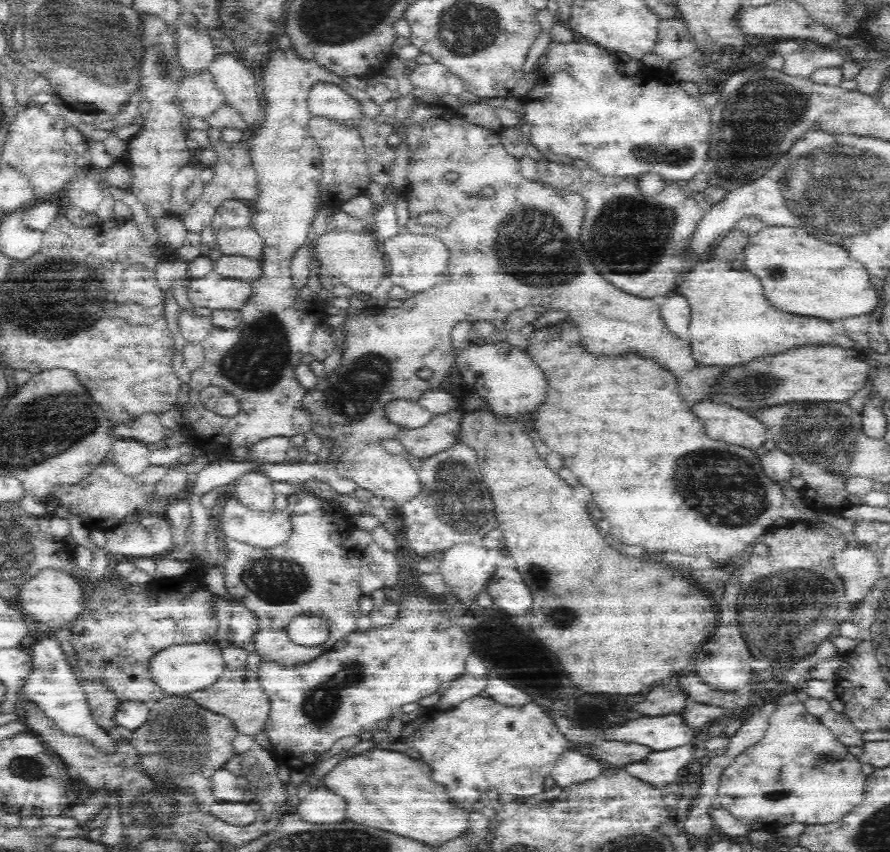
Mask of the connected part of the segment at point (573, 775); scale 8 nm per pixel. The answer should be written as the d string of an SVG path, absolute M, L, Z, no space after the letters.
M567 748L554 762L551 773L558 788L570 788L574 784L596 778L602 771L600 762L582 756Z

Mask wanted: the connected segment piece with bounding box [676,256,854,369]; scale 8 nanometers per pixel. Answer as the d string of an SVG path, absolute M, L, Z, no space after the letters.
M710 256L700 260L700 264L694 262L693 266L690 272L683 273L676 292L686 297L690 304L689 346L701 369L730 368L750 362L750 359L762 358L762 354L776 354L790 346L802 346L802 342L854 347L847 333L842 335L838 330L830 329L830 322L794 316L772 308L762 294L758 278L750 272L720 270L718 266L712 268L714 262L710 262Z

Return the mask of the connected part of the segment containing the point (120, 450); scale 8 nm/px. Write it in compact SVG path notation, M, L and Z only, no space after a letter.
M117 439L113 442L109 458L118 465L122 473L137 475L151 465L151 452L145 443L136 439Z

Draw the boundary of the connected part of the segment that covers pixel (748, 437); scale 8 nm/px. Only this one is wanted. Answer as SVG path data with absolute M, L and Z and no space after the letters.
M712 401L694 404L694 414L706 424L713 440L724 440L734 446L758 450L765 446L768 429L761 419L728 405Z

